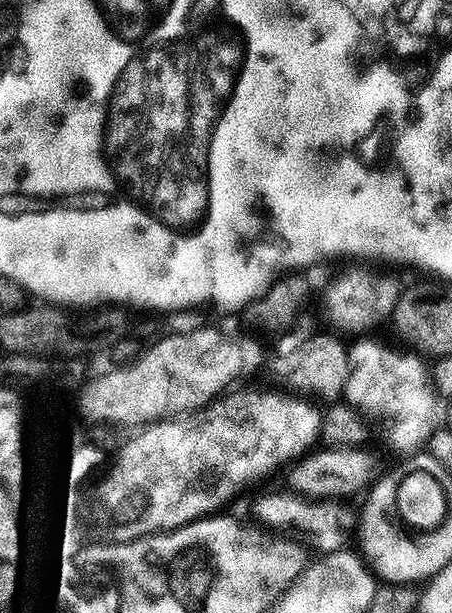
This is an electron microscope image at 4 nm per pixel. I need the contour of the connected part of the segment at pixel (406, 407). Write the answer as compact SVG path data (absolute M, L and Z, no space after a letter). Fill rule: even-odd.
M375 336L360 337L347 346L351 370L347 374L343 398L360 415L372 414L375 418L391 418L391 423L387 426L387 442L393 449L415 450L428 441L433 431L432 391L429 389L429 378L425 370L423 374L424 359L414 352L402 354L401 351L371 337Z

